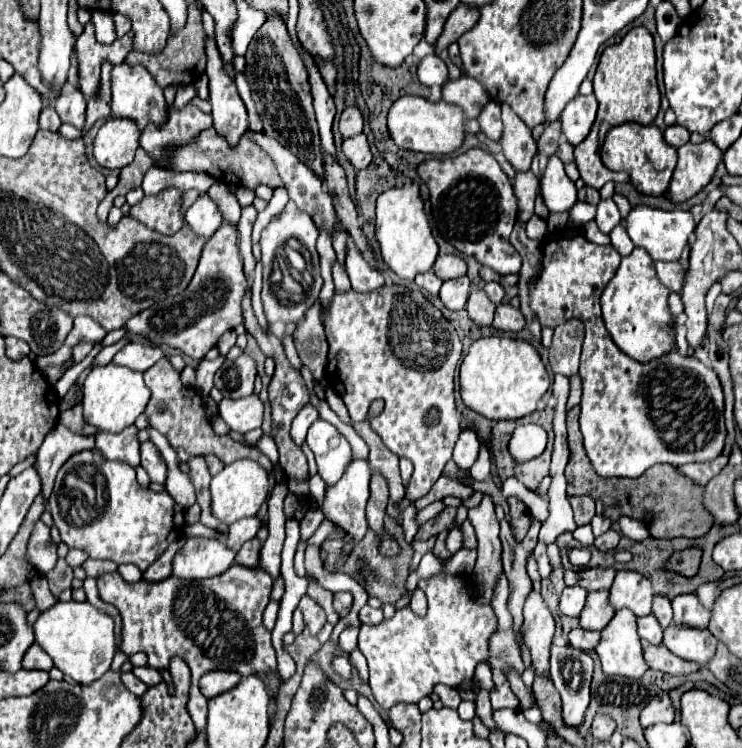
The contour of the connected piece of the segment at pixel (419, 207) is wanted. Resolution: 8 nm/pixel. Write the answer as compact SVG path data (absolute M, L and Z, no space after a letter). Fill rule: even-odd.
M416 184L404 188L390 188L378 196L374 236L380 244L384 264L404 280L414 280L416 274L428 272L438 256L438 244L432 236Z

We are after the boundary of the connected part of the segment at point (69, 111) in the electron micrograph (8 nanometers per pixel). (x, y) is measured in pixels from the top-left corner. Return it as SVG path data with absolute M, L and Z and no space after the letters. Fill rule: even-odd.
M68 88L64 90L54 104L58 116L62 122L68 122L72 126L76 126L78 130L84 128L84 120L86 120L86 98L80 90L76 88Z

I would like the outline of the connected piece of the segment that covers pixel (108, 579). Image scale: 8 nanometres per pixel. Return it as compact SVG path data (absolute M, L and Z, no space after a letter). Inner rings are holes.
M276 484L268 498L268 532L270 534L260 550L260 566L258 566L260 570L234 564L224 574L206 578L206 580L178 580L178 578L170 576L168 580L156 582L156 584L150 584L146 580L128 584L122 580L122 576L118 572L104 574L98 580L100 598L104 602L114 604L122 614L122 652L124 654L132 656L134 652L146 652L148 666L152 666L152 668L166 668L172 656L182 656L186 660L186 664L192 670L188 712L196 724L196 730L200 730L200 732L204 732L204 728L206 728L206 698L198 690L200 676L204 676L206 672L212 672L212 670L238 672L240 676L266 674L268 670L270 672L276 670L276 650L272 648L270 632L262 626L262 612L264 612L266 604L270 602L272 580L280 578L280 552L282 552L282 544L284 544L284 522L286 522L286 516L282 512L282 502L284 502L286 494L288 494L288 486Z

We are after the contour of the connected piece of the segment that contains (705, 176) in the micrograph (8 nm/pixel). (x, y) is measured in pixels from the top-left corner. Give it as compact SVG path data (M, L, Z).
M706 138L702 144L684 144L678 148L678 164L668 186L668 196L674 202L682 202L698 194L716 172L722 160L720 148Z

